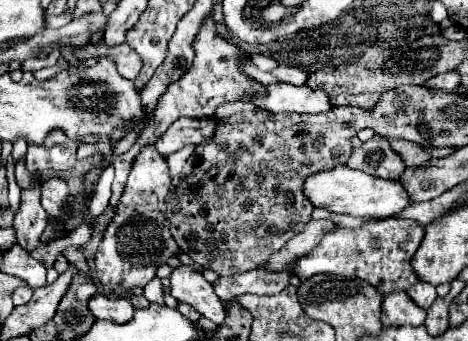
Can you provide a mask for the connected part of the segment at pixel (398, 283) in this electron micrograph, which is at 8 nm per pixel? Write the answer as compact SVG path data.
M386 219L386 221L366 221L356 229L336 225L332 231L326 231L324 239L314 247L312 253L294 263L294 275L300 279L310 279L312 275L344 275L360 277L384 295L406 291L412 283L418 283L418 275L412 269L410 261L420 247L424 237L424 225L414 219Z

